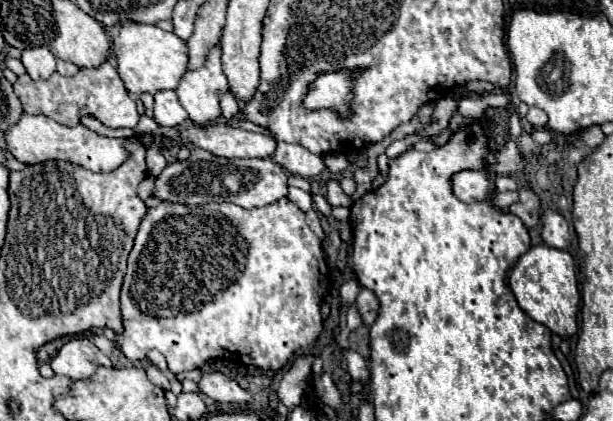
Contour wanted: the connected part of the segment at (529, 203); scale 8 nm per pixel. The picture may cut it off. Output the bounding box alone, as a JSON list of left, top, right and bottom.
[509,188,541,228]

